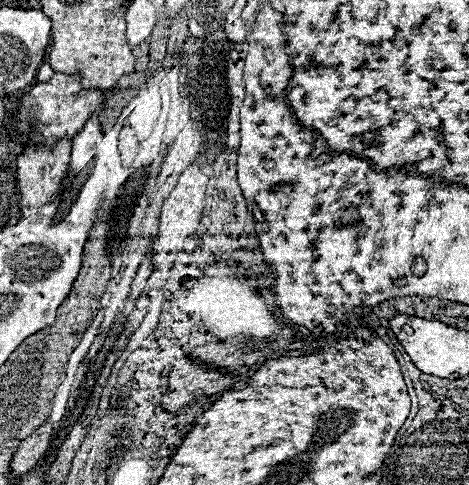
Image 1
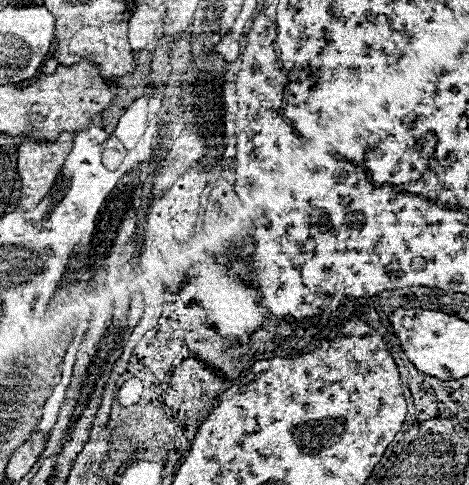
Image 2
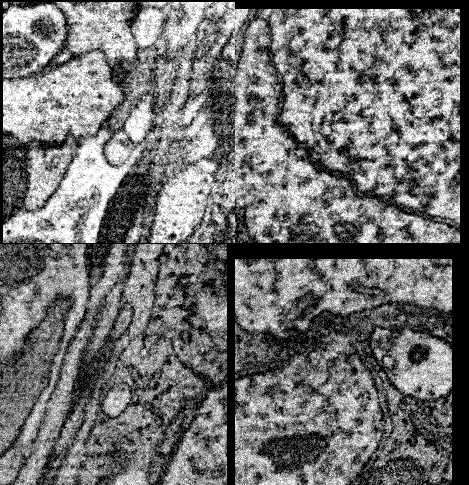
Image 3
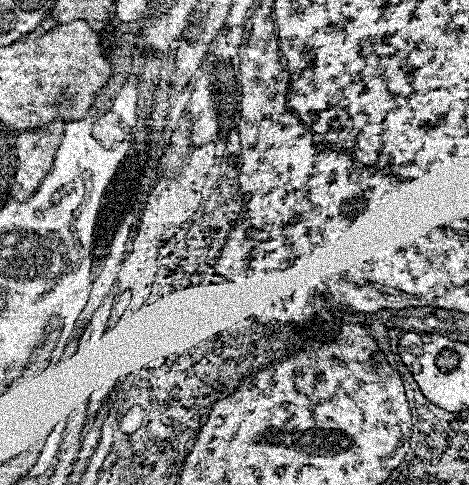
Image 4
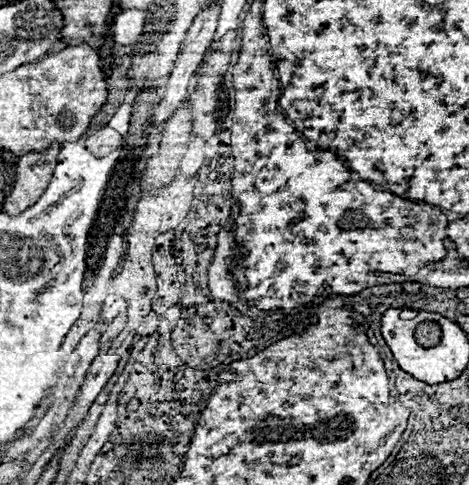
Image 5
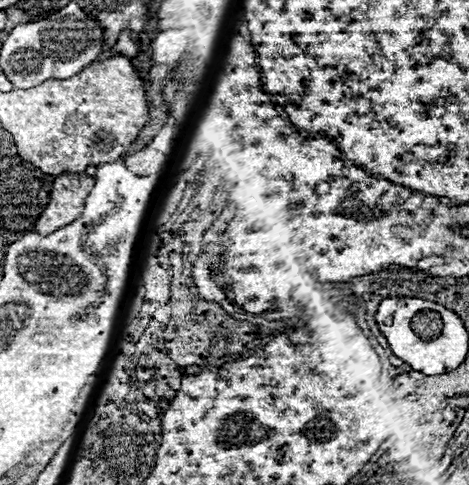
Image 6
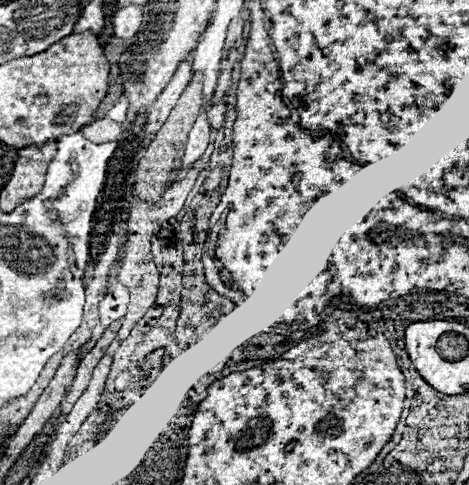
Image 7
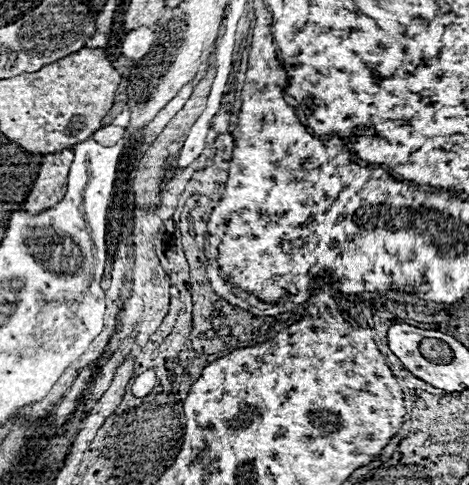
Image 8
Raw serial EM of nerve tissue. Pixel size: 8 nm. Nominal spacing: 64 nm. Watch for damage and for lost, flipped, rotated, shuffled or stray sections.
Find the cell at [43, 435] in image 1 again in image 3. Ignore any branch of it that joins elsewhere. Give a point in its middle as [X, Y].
[6, 467]

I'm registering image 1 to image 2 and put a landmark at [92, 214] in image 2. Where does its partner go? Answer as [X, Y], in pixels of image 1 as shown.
[107, 209]

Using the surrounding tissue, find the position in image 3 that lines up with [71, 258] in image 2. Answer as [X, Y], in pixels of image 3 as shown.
[68, 255]

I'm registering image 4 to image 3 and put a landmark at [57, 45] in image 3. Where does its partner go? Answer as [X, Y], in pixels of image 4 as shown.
[41, 14]

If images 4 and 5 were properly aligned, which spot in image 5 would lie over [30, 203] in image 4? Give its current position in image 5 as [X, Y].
[24, 212]

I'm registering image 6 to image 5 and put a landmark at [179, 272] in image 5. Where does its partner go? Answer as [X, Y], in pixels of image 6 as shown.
[168, 273]

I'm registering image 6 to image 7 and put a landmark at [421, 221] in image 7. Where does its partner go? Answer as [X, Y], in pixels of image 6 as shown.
[395, 197]

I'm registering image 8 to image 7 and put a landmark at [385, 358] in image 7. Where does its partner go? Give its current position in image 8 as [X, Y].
[372, 355]

